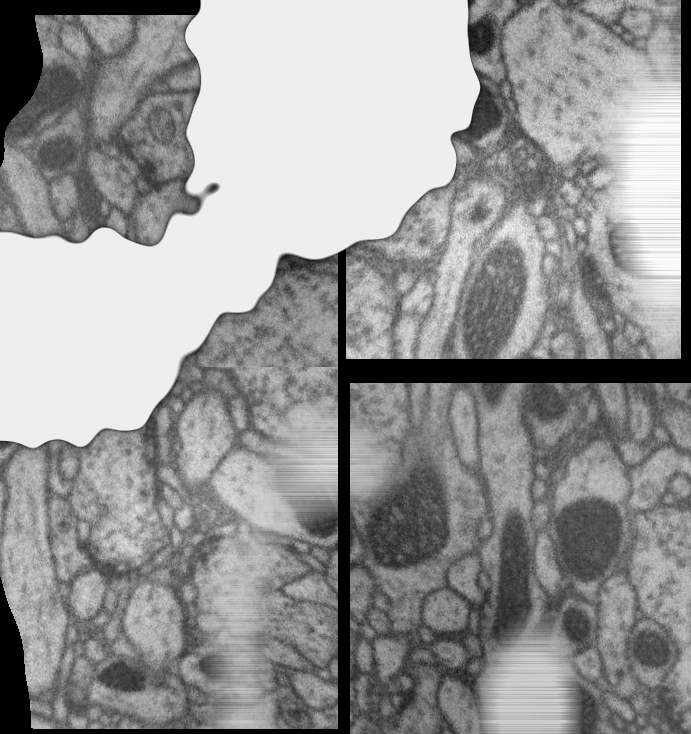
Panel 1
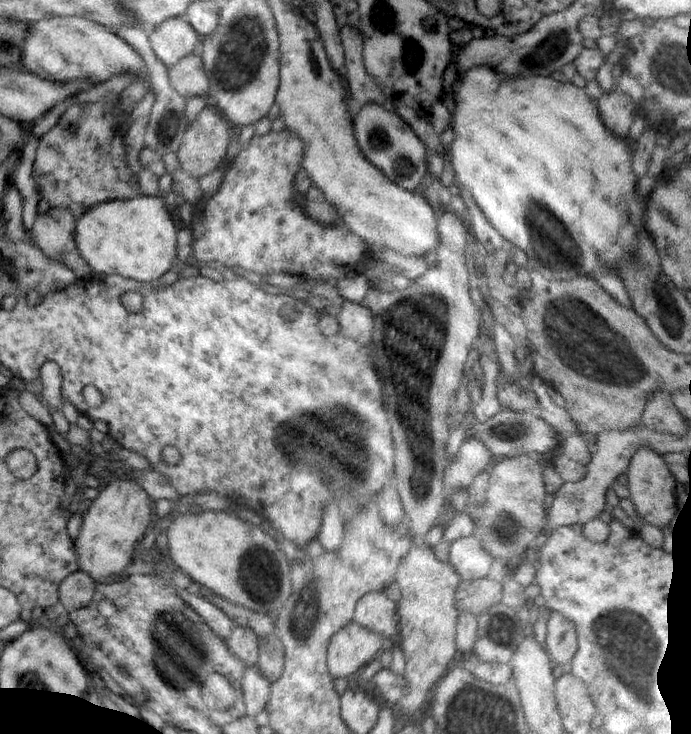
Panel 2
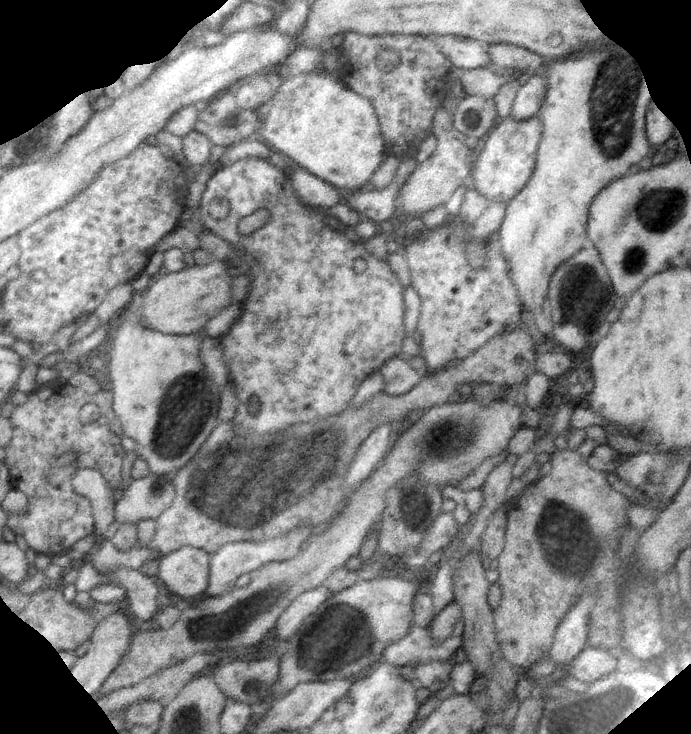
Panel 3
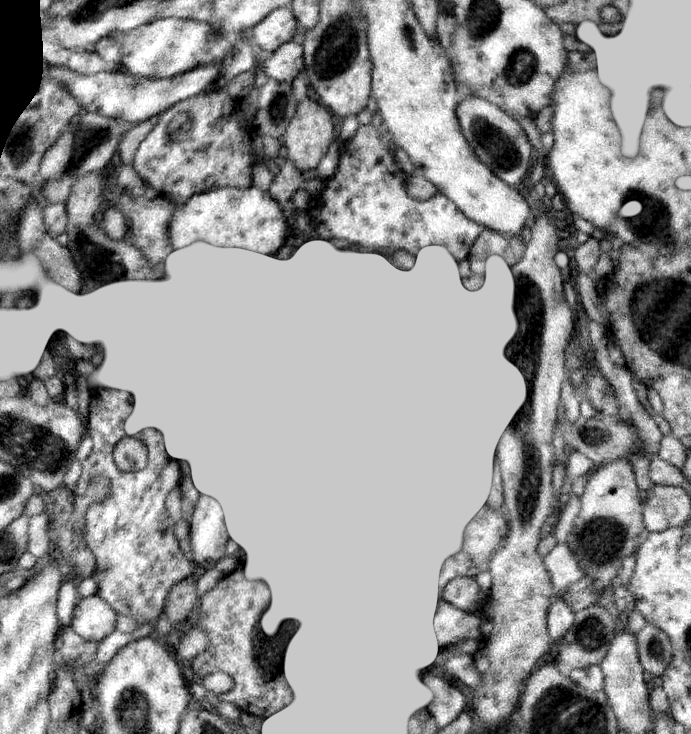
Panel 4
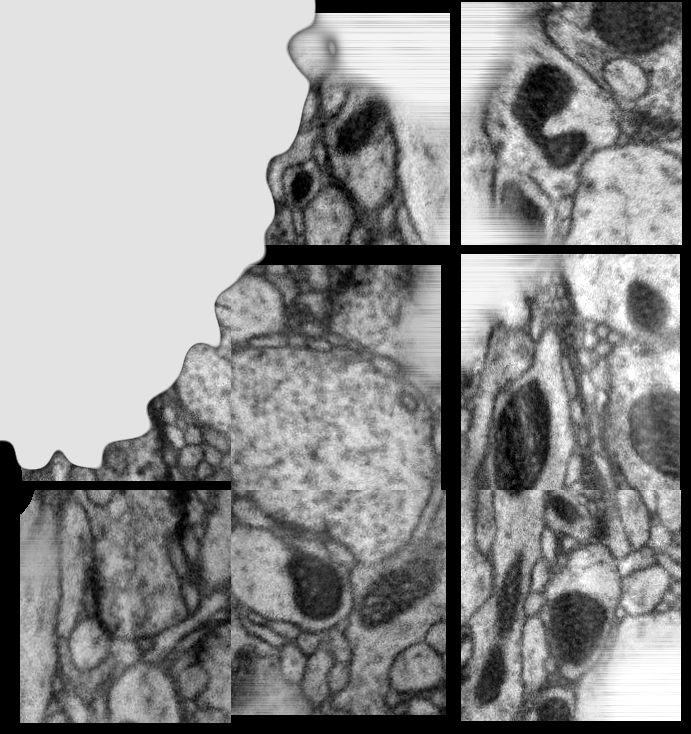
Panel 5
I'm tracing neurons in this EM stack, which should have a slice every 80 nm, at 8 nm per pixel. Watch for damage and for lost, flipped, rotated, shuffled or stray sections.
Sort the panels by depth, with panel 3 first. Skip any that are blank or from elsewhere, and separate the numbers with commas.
3, 1, 5, 4, 2

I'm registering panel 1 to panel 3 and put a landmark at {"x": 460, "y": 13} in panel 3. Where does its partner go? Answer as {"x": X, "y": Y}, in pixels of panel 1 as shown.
{"x": 171, "y": 43}

